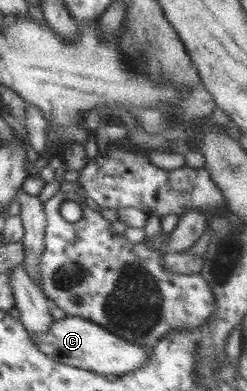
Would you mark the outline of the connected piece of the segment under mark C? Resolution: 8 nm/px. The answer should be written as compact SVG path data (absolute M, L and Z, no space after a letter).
M64 317L55 320L46 332L29 332L39 351L68 366L91 370L106 375L124 375L140 368L149 359L150 351L144 345L128 342L106 327L82 317Z

